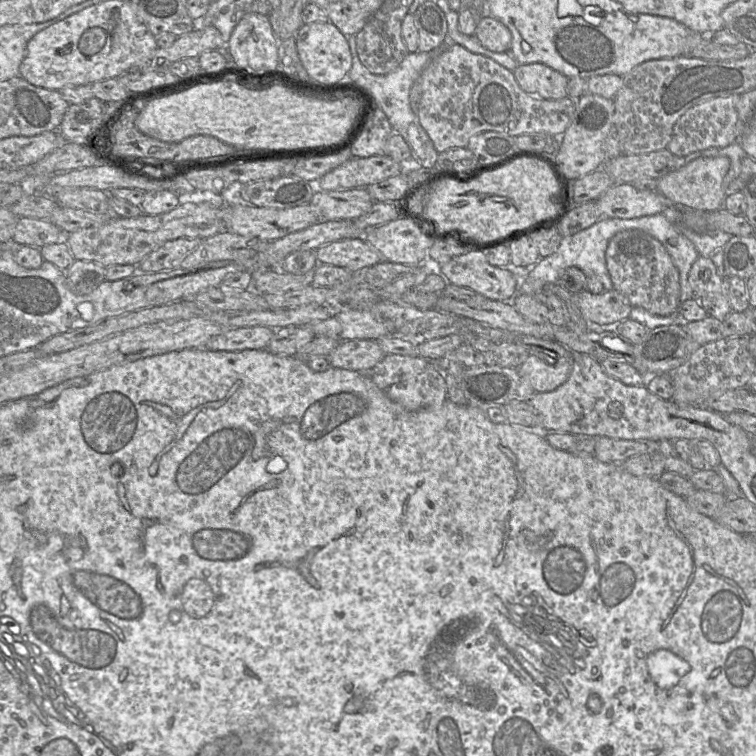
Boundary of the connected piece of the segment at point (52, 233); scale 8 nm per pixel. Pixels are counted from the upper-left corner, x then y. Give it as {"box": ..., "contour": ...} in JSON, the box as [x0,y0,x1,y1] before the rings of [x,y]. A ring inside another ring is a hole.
{"box":[12,217,64,248],"contour":[[[18,217],[13,229],[12,242],[16,246],[41,248],[64,240],[63,231],[50,220]]]}

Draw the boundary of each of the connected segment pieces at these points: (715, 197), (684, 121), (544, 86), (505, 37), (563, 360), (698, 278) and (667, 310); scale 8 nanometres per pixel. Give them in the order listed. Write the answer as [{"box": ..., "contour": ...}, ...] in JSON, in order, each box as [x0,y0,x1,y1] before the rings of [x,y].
[{"box":[657,156,730,211],"contour":[[[725,156],[700,157],[674,170],[658,180],[657,191],[669,203],[684,205],[693,209],[715,211],[723,207],[726,194],[723,179],[730,168],[730,160]]]},{"box":[667,95,740,156],"contour":[[[740,95],[716,97],[689,108],[673,126],[667,149],[676,156],[687,156],[693,152],[714,147],[726,147],[739,140],[739,118],[737,102]]]},{"box":[513,63,568,100],"contour":[[[543,63],[520,64],[513,71],[523,91],[542,99],[558,100],[568,96],[568,79]]]},{"box":[474,16,511,53],"contour":[[[493,16],[480,17],[474,36],[490,51],[503,53],[511,48],[510,30]]]},{"box":[517,348,572,393],"contour":[[[542,348],[531,352],[517,370],[536,393],[551,392],[568,379],[572,363],[570,358]]]},{"box":[689,256,732,321],"contour":[[[699,256],[689,273],[692,299],[696,300],[711,316],[723,321],[732,311],[719,276],[710,257]]]},{"box":[605,229,680,316],"contour":[[[638,229],[617,233],[609,241],[605,259],[613,289],[625,296],[632,308],[668,316],[680,305],[679,272],[666,248],[651,235]]]}]

